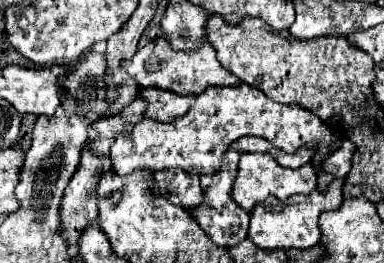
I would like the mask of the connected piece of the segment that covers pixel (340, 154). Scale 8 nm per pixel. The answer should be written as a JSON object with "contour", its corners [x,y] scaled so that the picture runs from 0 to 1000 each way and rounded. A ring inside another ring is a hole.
{"contour":[[[893,532],[888,555],[841,608],[841,624],[826,654],[826,722],[852,722],[852,692],[904,669],[904,654],[914,646],[919,578],[924,578],[919,540]]]}

